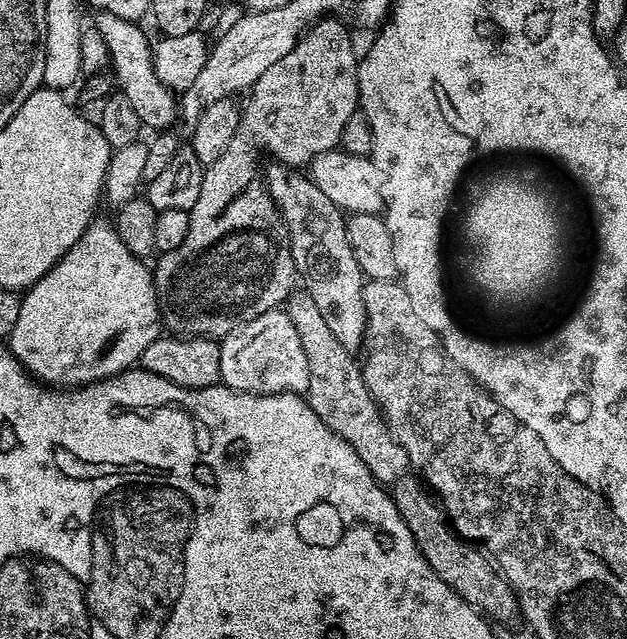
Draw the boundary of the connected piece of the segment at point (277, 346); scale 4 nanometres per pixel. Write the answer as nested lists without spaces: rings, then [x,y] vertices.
[[[285,309],[269,310],[234,327],[218,347],[221,385],[245,394],[300,394],[308,388],[308,360]]]

